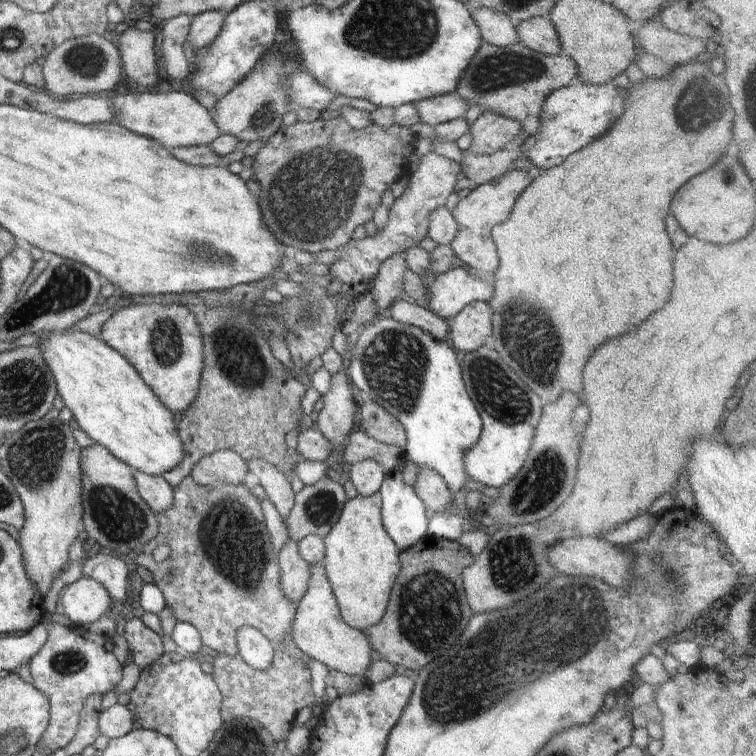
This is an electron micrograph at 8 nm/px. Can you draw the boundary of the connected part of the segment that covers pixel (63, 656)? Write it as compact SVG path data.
M58 623L43 624L47 628L46 644L29 660L33 685L48 699L49 723L36 747L49 754L65 747L74 738L84 701L96 693L108 693L122 680L123 664L112 652L113 641L102 632L74 632Z

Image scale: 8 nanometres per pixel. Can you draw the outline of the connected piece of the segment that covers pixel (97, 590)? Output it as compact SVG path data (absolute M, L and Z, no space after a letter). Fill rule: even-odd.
M82 576L63 589L58 607L72 624L92 626L102 615L107 615L111 599L106 587L93 578Z

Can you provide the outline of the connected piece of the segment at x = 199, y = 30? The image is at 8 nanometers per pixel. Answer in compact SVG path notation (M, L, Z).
M206 11L192 18L187 42L187 53L194 58L196 50L207 48L221 33L224 19L228 13L222 11Z

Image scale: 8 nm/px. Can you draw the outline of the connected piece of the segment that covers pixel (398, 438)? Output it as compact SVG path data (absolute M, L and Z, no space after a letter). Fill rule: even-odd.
M373 400L361 405L360 424L374 440L404 450L408 438L403 424Z

